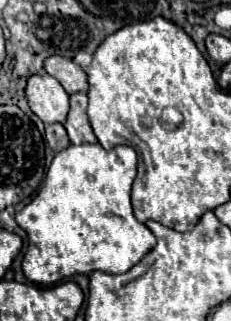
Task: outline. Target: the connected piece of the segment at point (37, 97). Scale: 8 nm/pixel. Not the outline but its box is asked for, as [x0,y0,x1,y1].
[26,69,68,123]

